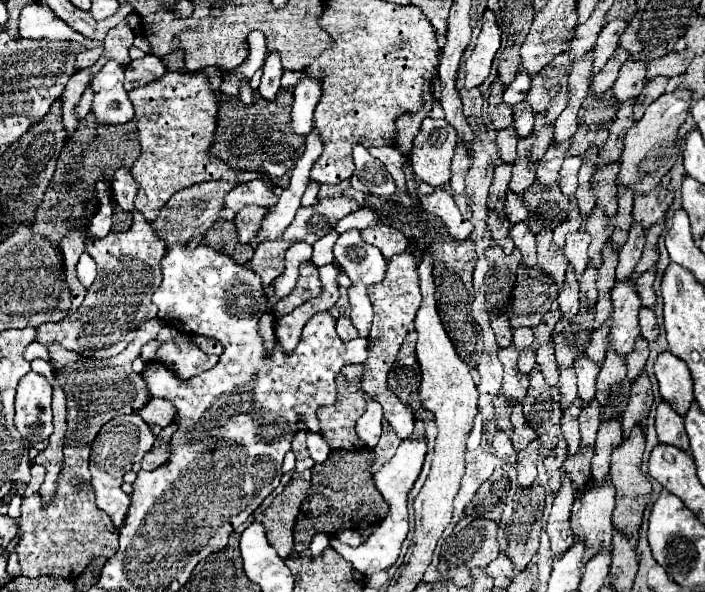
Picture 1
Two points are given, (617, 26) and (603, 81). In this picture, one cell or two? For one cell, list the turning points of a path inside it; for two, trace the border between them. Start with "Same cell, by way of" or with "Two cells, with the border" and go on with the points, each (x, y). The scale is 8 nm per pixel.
Two cells, with the border (591, 77), (596, 76), (596, 74), (600, 72), (602, 68), (604, 68), (606, 62), (610, 60), (612, 54), (614, 54), (618, 47)

